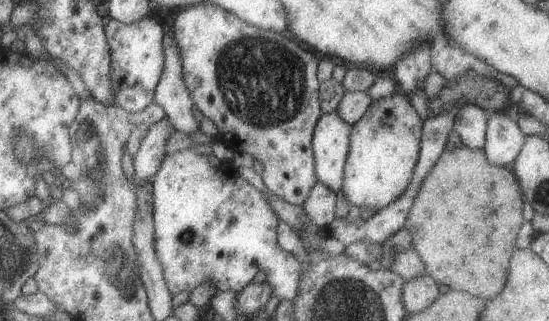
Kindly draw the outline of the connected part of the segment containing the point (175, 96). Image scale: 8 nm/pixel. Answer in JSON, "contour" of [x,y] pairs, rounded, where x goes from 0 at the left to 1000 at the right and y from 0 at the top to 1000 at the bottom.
{"contour":[[[315,75],[308,78],[299,121],[301,224],[284,280],[284,315],[301,336],[308,374],[319,380],[315,393],[322,408],[355,417],[362,405],[362,371],[352,361],[357,324],[352,293],[341,274],[333,174],[319,118]]]}

